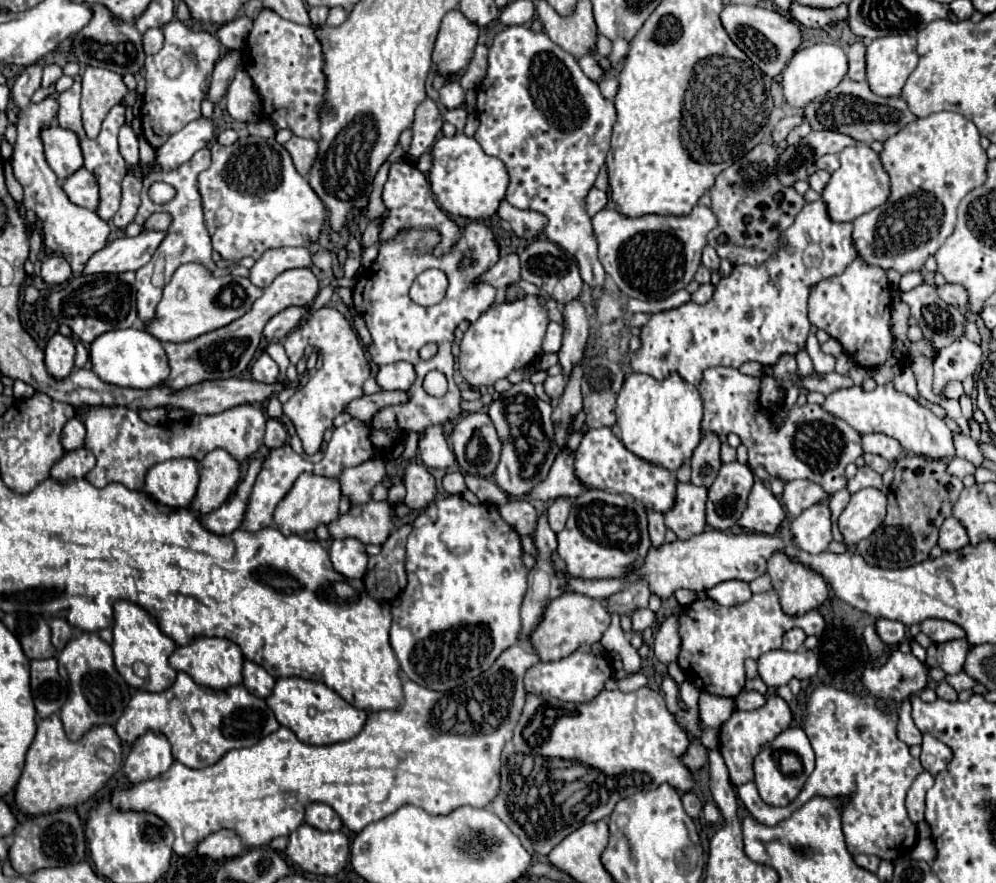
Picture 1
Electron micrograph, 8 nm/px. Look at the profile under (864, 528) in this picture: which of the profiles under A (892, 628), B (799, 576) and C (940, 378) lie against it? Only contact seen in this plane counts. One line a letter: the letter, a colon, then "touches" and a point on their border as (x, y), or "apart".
A: apart
B: apart
C: apart

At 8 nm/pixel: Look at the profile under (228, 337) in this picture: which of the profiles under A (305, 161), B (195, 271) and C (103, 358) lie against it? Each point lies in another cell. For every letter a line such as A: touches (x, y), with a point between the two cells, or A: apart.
A: apart
B: touches (216, 328)
C: touches (166, 361)

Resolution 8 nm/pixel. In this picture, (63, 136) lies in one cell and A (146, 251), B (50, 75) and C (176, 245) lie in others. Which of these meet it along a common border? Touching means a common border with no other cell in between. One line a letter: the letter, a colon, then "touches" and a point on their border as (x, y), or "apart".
A: apart
B: apart
C: apart

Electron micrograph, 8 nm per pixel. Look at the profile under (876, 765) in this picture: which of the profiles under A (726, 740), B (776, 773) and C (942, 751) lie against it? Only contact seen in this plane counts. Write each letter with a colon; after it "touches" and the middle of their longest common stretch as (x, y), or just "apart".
A: touches (743, 783)
B: touches (805, 781)
C: touches (921, 763)

